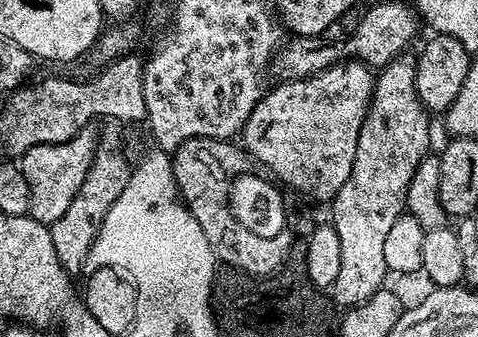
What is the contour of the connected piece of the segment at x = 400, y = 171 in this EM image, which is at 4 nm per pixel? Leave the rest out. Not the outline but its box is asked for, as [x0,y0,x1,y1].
[332,58,430,310]

